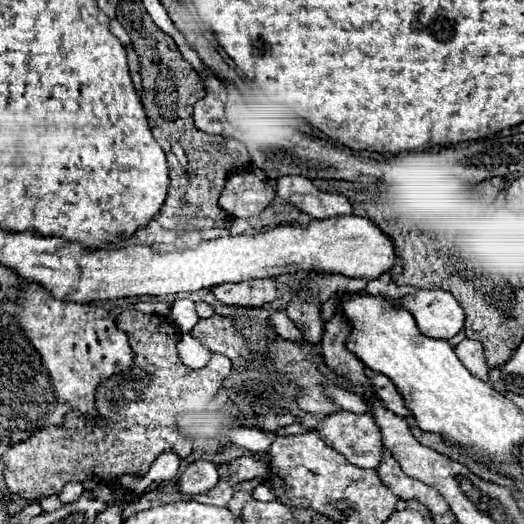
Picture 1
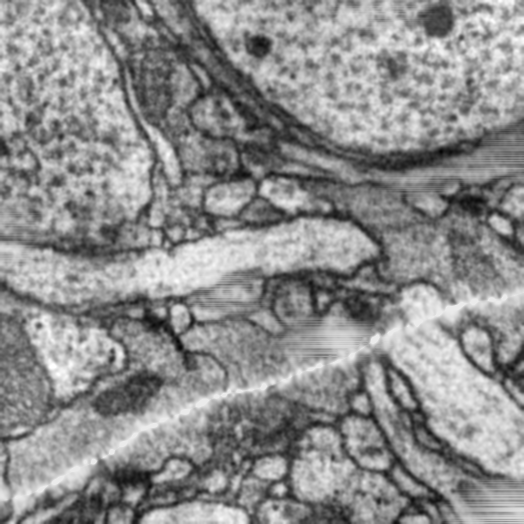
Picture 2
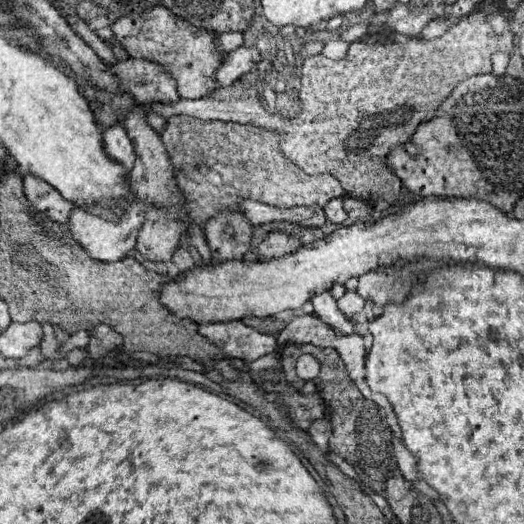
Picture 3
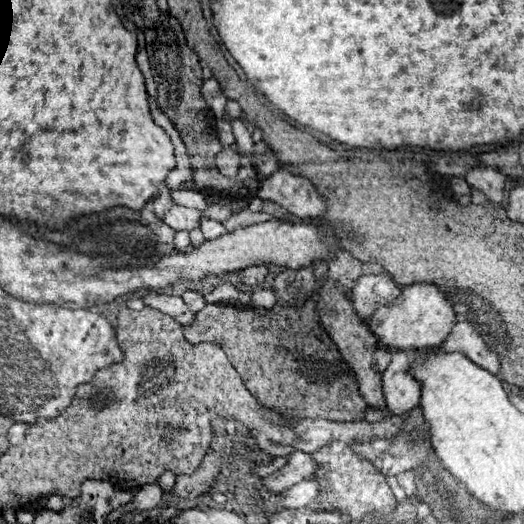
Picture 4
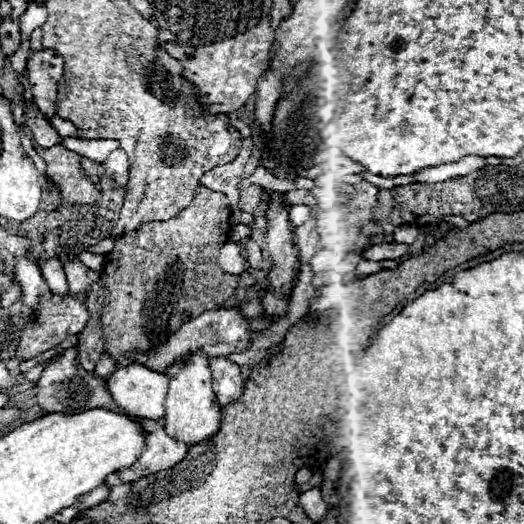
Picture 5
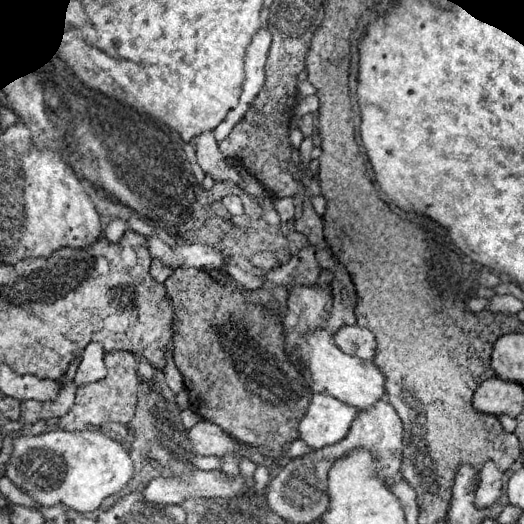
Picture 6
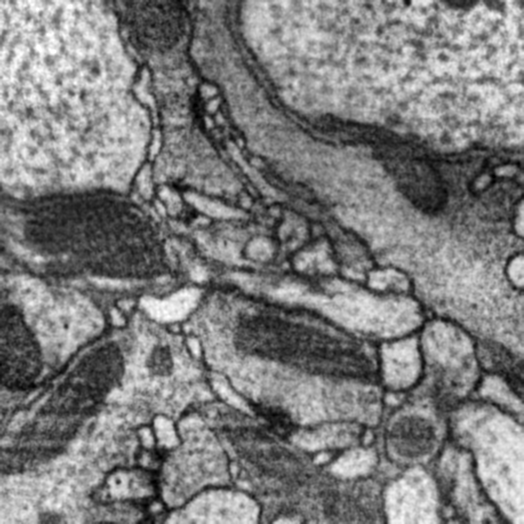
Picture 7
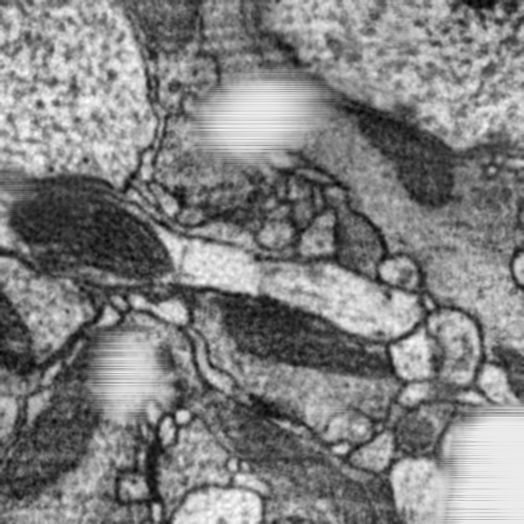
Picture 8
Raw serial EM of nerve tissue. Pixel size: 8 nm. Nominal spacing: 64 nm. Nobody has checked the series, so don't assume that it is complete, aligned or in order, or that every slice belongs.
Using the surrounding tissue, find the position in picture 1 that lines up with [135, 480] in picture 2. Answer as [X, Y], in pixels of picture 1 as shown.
[123, 486]

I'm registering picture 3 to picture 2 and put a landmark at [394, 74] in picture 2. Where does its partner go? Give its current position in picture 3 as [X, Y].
[133, 454]

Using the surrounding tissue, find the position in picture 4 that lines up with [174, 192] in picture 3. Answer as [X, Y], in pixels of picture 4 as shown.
[345, 342]

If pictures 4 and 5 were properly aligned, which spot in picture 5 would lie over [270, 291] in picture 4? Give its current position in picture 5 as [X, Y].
[231, 266]

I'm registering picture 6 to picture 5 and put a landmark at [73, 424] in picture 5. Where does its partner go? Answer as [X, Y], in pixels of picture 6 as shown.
[333, 499]

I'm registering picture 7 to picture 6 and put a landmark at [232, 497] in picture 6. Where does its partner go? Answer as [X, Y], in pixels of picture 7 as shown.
[352, 479]

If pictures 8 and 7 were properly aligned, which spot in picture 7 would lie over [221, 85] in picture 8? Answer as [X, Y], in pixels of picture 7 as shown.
[215, 83]

